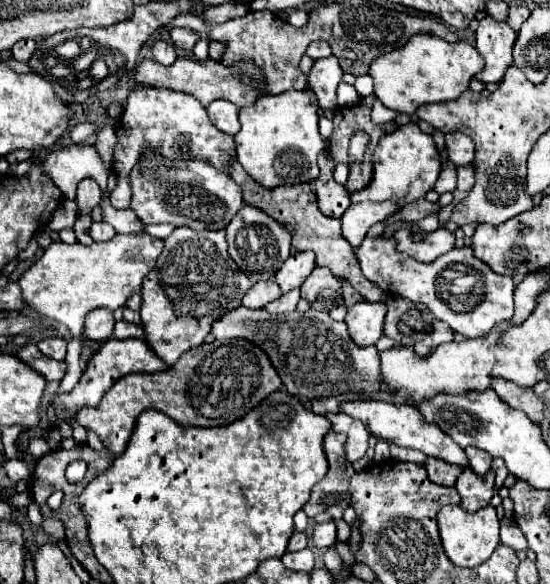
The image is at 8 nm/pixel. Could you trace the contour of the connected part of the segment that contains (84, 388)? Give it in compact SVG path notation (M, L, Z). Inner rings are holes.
M110 338L100 352L96 352L92 356L92 360L88 362L88 368L86 372L82 374L80 382L76 384L76 388L70 392L70 394L62 394L60 398L56 398L56 414L58 418L64 418L64 414L70 414L72 416L72 424L74 424L73 438L78 445L86 443L86 430L82 426L78 426L74 422L74 414L78 408L82 406L96 406L102 396L114 386L114 382L126 374L132 374L132 372L144 372L144 374L156 374L156 372L164 372L168 370L170 366L164 364L156 354L154 350L148 346L148 342L144 342L144 338L126 338L126 340L116 340L116 338Z

